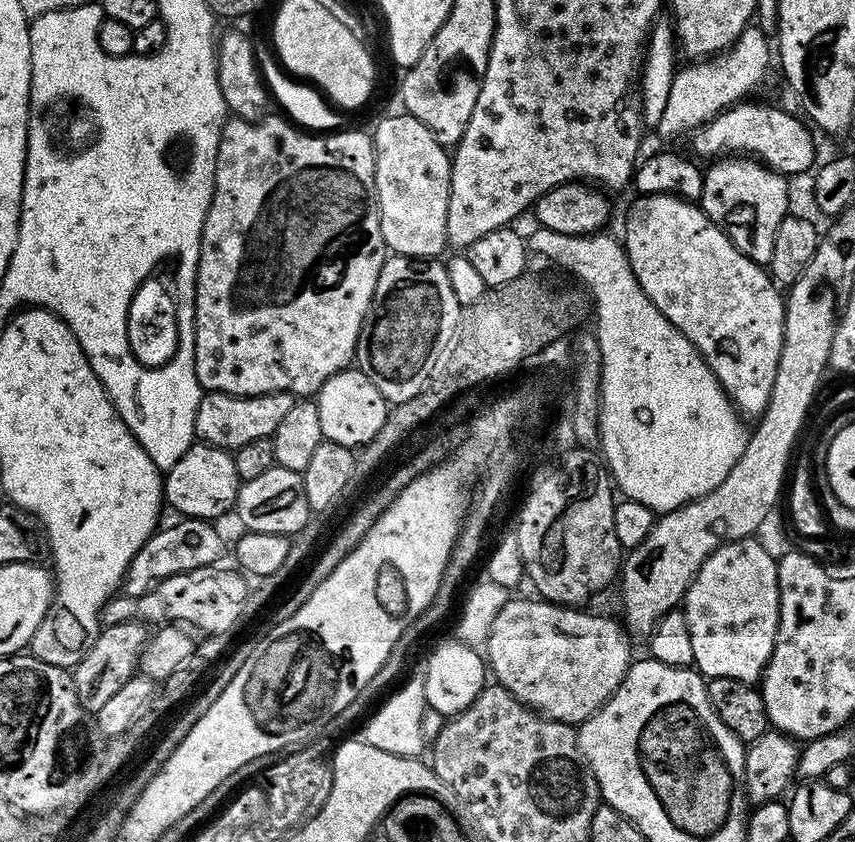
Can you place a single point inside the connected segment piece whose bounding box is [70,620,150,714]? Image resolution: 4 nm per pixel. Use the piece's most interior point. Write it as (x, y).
(106, 667)

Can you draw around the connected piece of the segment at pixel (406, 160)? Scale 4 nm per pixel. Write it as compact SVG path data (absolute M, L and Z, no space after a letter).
M407 114L384 116L371 133L376 151L376 201L380 211L380 225L385 249L398 256L413 258L436 258L443 248L449 247L446 234L446 206L450 206L450 178L452 162L449 149L437 142L434 134L418 122L418 118Z

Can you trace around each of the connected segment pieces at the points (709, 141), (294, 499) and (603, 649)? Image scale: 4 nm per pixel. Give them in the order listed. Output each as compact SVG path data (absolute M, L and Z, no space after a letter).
M739 102L725 109L691 133L692 148L697 152L697 157L728 158L733 154L747 154L785 178L793 178L817 163L816 144L812 141L813 129L799 115L792 116L780 106L771 108L768 104L748 103Z
M272 467L258 478L250 478L240 485L234 516L240 519L240 528L249 532L278 534L293 537L302 526L310 523L310 509L306 502L306 486L301 473Z
M509 598L498 610L485 641L486 662L495 683L545 716L579 726L589 720L618 690L634 653L619 619L580 612L579 607L553 604L543 598Z

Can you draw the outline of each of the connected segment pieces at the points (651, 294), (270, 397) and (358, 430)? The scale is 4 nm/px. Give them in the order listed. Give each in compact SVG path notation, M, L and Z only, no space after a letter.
M656 194L654 196L637 195L636 201L628 208L624 216L624 254L632 267L632 276L638 278L641 292L645 292L650 302L654 302L657 313L663 316L667 323L671 324L675 331L679 332L683 339L687 340L691 347L695 348L698 355L710 366L713 377L720 383L723 395L727 396L731 407L741 417L759 418L764 415L766 406L770 402L770 390L774 390L774 374L778 374L778 358L782 354L782 342L784 341L784 301L781 289L772 283L772 277L761 265L755 264L746 254L739 252L730 242L728 235L720 229L704 213L699 203L683 200L680 196L667 196Z
M205 391L198 402L196 434L205 444L235 450L258 438L270 438L282 423L282 417L296 404L291 392L271 392L265 396L231 396L225 392Z
M355 366L344 368L334 378L326 378L314 397L318 406L318 419L322 422L322 434L325 440L338 442L338 446L346 446L353 450L361 449L370 442L386 420L390 407L382 394L378 394L378 386L366 378Z

